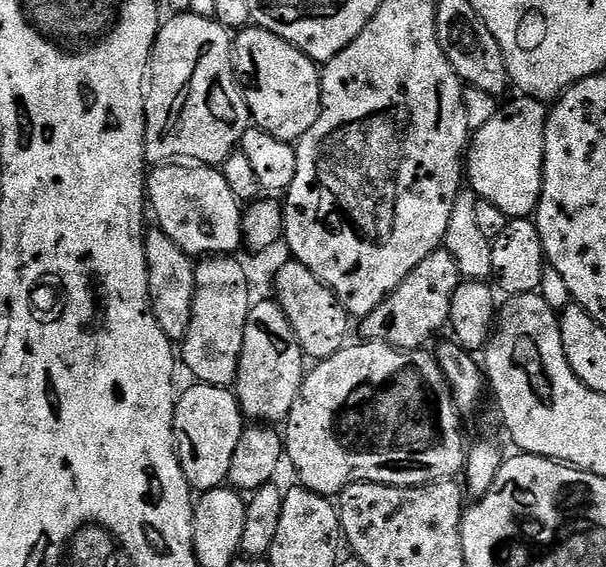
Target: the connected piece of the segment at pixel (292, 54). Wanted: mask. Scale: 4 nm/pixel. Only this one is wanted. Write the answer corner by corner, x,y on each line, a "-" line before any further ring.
245,27
233,37
233,63
243,86
245,102
249,104
252,124
256,128
275,135
275,139
296,143
303,135
307,135
307,131
311,131
311,127
315,127
315,119
319,119
321,114
321,75
318,62
312,61
303,51
279,39
279,35
271,31

